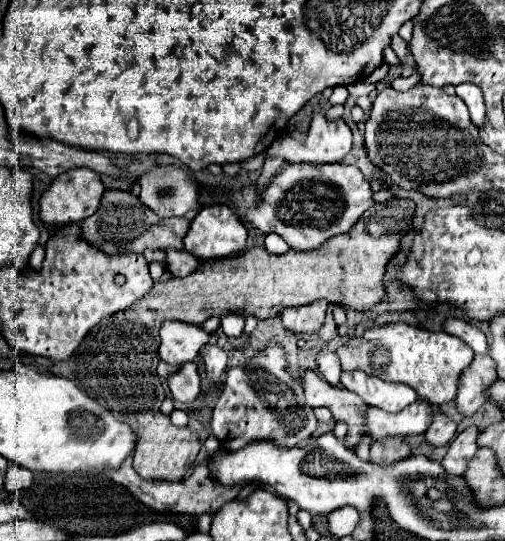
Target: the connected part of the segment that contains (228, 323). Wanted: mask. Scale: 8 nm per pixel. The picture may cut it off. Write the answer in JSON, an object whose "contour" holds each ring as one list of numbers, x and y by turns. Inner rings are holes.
{"contour":[[227,314,221,318,221,328,227,338,239,338,243,334,243,326,245,326,245,318,237,314]]}

